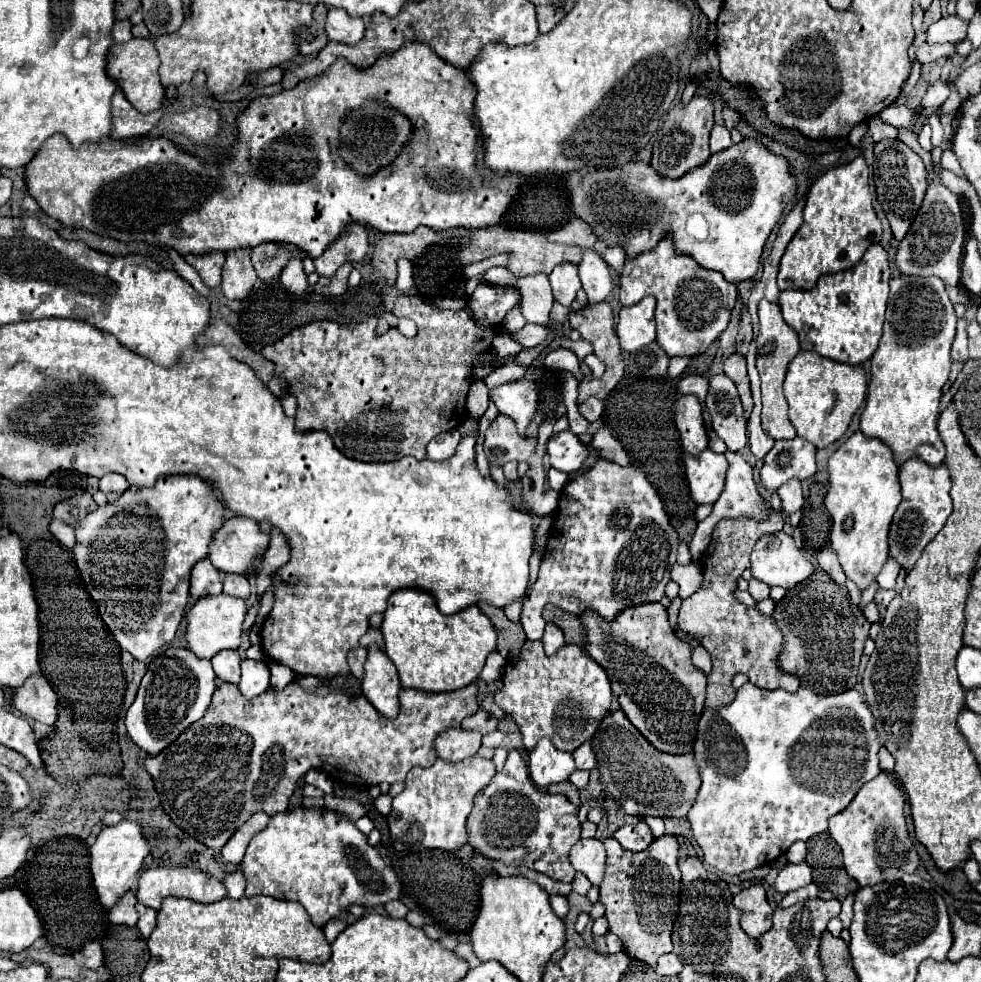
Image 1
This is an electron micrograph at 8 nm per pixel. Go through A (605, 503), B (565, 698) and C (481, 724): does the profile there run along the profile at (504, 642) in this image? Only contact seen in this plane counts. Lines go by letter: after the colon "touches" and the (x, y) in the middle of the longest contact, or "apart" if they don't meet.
A: touches (523, 629)
B: touches (518, 652)
C: apart

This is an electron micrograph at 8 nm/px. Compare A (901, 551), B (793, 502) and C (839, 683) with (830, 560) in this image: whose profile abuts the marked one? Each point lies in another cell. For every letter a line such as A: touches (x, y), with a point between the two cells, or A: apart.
A: apart
B: apart
C: touches (830, 576)

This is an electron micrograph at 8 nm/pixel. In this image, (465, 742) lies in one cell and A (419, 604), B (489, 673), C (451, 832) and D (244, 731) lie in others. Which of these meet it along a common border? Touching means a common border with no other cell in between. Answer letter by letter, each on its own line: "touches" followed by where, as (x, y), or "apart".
A: apart
B: apart
C: touches (456, 761)
D: touches (438, 736)

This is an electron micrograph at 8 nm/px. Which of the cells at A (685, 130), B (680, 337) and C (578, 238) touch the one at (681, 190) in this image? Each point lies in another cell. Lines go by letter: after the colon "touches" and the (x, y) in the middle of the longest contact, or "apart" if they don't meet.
A: touches (679, 177)
B: touches (688, 255)
C: touches (589, 224)

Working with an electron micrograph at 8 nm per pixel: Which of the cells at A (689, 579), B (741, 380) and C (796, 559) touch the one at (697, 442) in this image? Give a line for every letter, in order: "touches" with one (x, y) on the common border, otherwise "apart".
A: apart
B: apart
C: apart

